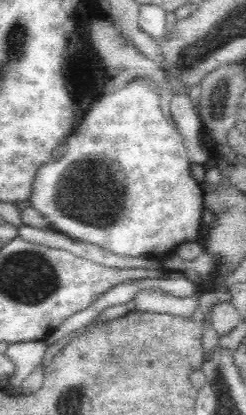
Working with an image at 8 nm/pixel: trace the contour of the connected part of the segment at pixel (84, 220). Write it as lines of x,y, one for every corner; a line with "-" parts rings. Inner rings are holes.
133,78
127,81
124,87
113,91
113,93
105,92
101,95
91,107
89,111
85,113
83,121
75,126
76,133
71,133
67,137
67,151
63,156
57,160
50,160
44,163
35,174
31,195
29,196
29,203
31,206
37,209
41,215
43,215
47,222
50,223
51,228
58,232
67,234
74,241
88,242
89,244
97,245
103,249
107,249
117,255
129,256
130,258
137,259
137,263
147,264
150,257
158,258
159,261
167,254
173,254
180,252
181,247
185,243
193,243
199,237
199,230
201,229
202,216
201,212
204,207
203,194
204,190
201,190
200,183
195,180
191,174
192,163
188,158
188,151
186,150
182,135
177,128
171,126
167,122
167,118
161,112
159,102
159,95
155,86
149,82
149,80
143,80
143,78

